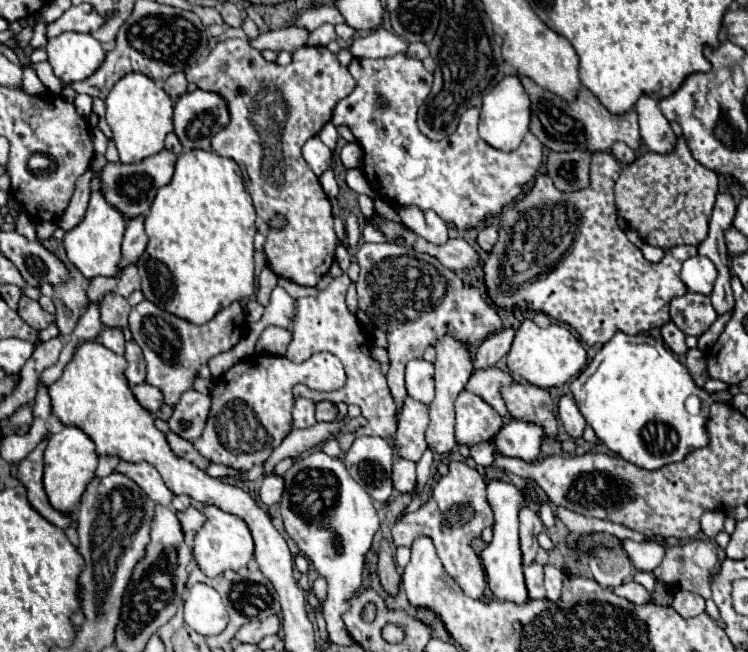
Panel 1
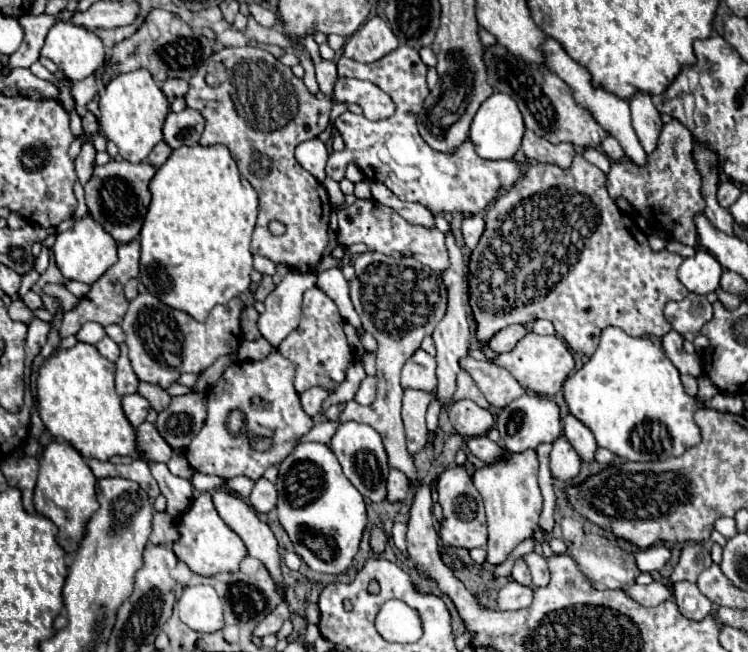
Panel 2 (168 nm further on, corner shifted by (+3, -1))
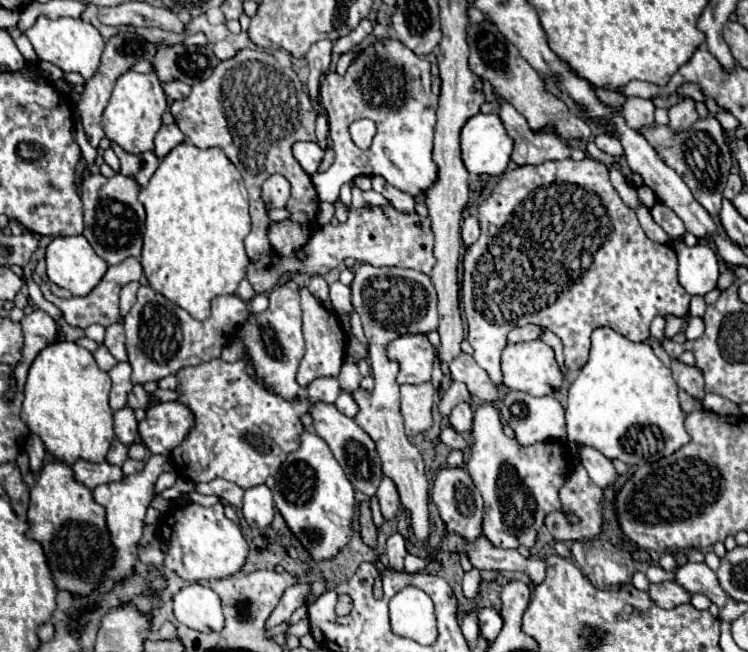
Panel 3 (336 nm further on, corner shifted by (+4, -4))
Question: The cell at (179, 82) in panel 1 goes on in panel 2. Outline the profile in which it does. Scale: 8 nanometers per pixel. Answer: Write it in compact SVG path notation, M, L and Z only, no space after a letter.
M168 79L168 81L160 83L160 89L172 101L172 99L184 97L188 93L188 81L184 81L184 79Z

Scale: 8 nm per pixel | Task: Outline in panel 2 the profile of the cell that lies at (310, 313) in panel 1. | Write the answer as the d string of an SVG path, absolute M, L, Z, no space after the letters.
M312 287L304 293L302 301L302 321L300 325L280 343L278 351L296 363L294 373L294 387L298 393L304 393L310 387L328 387L340 385L344 381L344 373L348 365L352 363L352 351L348 347L346 335L344 335L344 319L338 313L336 303L322 293L318 287Z

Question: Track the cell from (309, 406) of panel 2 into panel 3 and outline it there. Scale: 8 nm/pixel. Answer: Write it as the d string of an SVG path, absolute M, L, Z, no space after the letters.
M337 378L313 380L307 388L307 396L309 396L311 404L315 404L315 402L335 402L339 394L341 394L341 388L339 388Z

